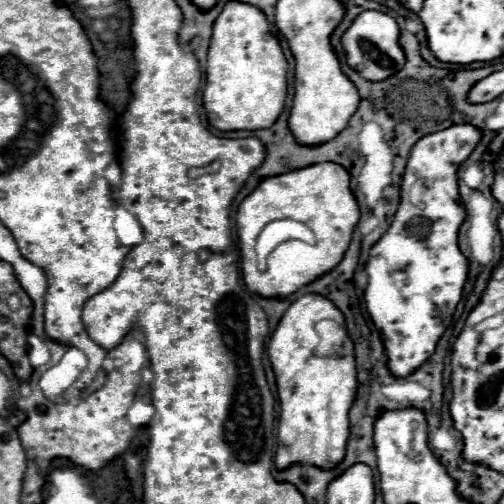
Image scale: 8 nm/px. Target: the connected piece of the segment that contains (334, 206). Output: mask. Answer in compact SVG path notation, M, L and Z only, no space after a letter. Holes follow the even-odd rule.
M316 164L316 168L304 168L304 172L288 172L288 176L272 176L272 180L262 180L258 184L258 188L248 198L244 198L244 202L238 206L238 212L236 212L238 240L240 240L240 250L242 250L242 276L244 276L246 286L262 298L286 300L288 296L292 296L306 284L318 280L320 276L328 274L336 264L340 264L340 260L344 258L344 252L352 240L352 232L358 224L358 218L360 218L360 208L350 190L350 174L344 172L344 168L340 168L338 164ZM282 218L298 220L298 222L306 224L310 230L314 230L316 244L306 244L306 242L284 244L274 254L268 256L266 272L260 272L258 264L256 264L256 252L254 252L256 238L266 224L270 224L274 220L282 220Z

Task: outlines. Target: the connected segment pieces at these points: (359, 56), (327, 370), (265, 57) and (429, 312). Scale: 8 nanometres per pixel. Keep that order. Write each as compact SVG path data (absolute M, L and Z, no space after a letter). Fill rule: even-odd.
M364 10L360 12L354 22L350 24L350 28L342 34L340 42L346 54L346 62L366 80L378 82L384 80L388 76L392 76L394 72L398 72L404 66L404 52L398 44L398 24L394 18L390 18L384 12L376 12L376 10Z
M304 294L292 302L292 306L284 312L280 318L270 344L268 344L268 358L276 376L276 388L278 388L278 400L280 400L280 422L278 422L278 450L276 450L276 468L286 470L294 464L300 466L316 466L320 470L332 470L336 468L344 456L346 456L346 442L350 436L350 420L348 412L356 400L358 382L356 382L356 366L354 366L354 352L352 342L346 342L336 356L318 356L318 332L314 330L318 320L334 320L340 326L344 326L342 312L324 296L320 294Z
M226 4L218 16L208 50L204 108L208 122L222 132L270 128L286 102L288 62L270 34L266 16L250 4Z
M458 124L446 130L422 136L412 146L408 162L406 162L404 180L402 180L404 200L400 202L400 208L388 232L370 250L370 258L366 262L368 286L364 290L364 300L366 300L366 308L374 326L380 330L380 338L382 338L386 358L388 358L388 370L396 378L410 376L434 354L436 344L440 336L444 334L444 330L450 326L456 304L460 302L462 288L468 278L468 260L458 248L458 228L464 222L466 212L460 202L456 172L460 164L476 148L478 140L480 140L478 128L474 128L472 124ZM414 188L418 194L414 196L416 204L410 202L410 192Z

